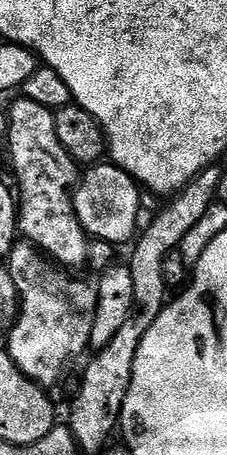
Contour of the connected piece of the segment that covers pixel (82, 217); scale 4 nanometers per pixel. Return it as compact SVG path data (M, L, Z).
M101 161L85 171L88 172L79 176L72 196L72 208L84 230L93 240L113 245L131 240L137 234L136 222L140 219L141 188L136 180L111 161Z

